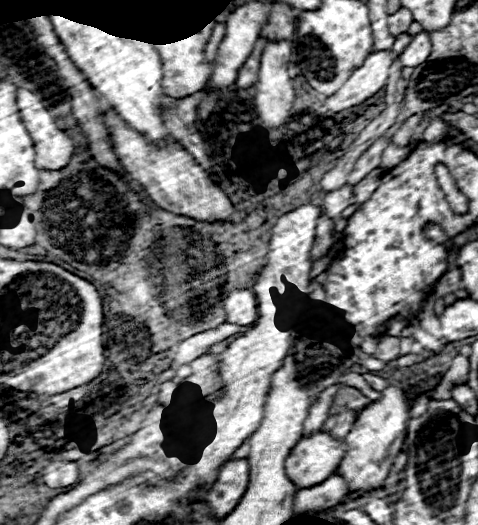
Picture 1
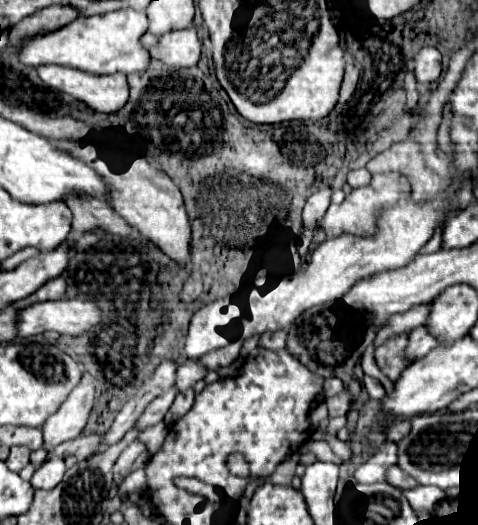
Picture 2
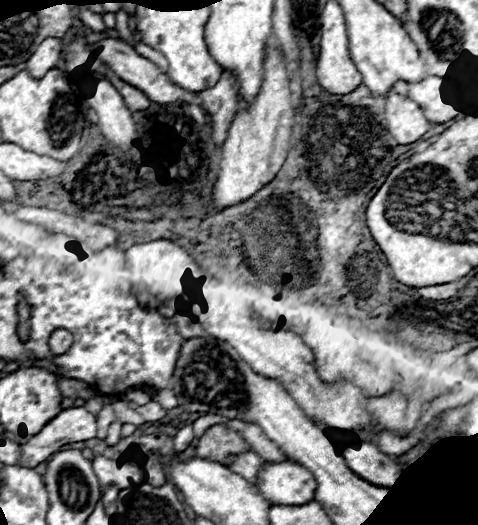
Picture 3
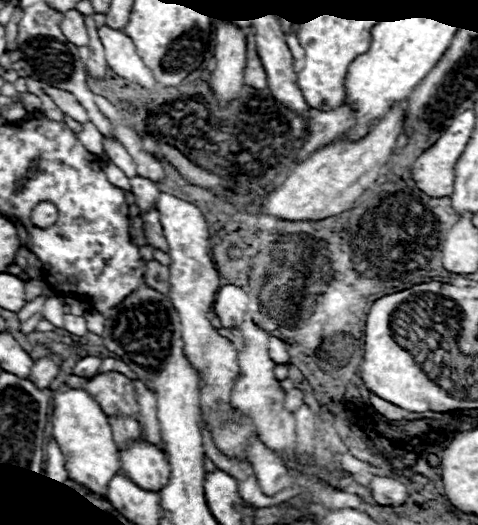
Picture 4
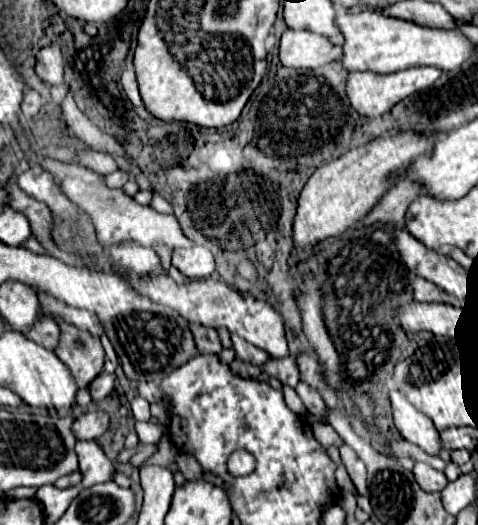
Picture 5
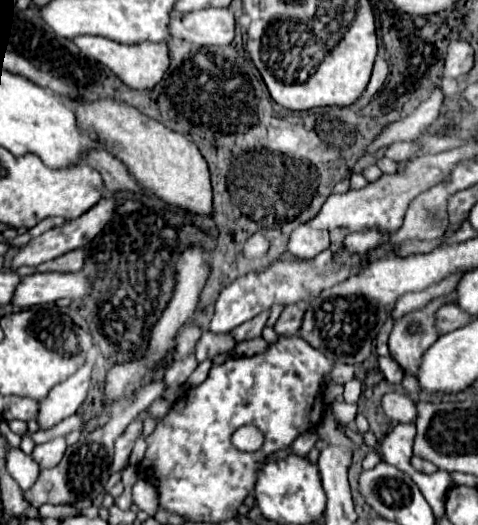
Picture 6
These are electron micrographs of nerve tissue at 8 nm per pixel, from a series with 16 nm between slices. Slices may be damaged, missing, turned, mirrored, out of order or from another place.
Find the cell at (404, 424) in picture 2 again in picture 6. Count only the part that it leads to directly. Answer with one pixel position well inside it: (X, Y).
(400, 408)

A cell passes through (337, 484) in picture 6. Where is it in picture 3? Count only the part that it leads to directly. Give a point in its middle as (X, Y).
(78, 424)

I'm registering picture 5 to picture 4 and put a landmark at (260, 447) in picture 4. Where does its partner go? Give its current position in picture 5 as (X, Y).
(63, 200)

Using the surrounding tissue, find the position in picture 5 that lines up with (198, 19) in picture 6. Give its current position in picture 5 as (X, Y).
(316, 43)

